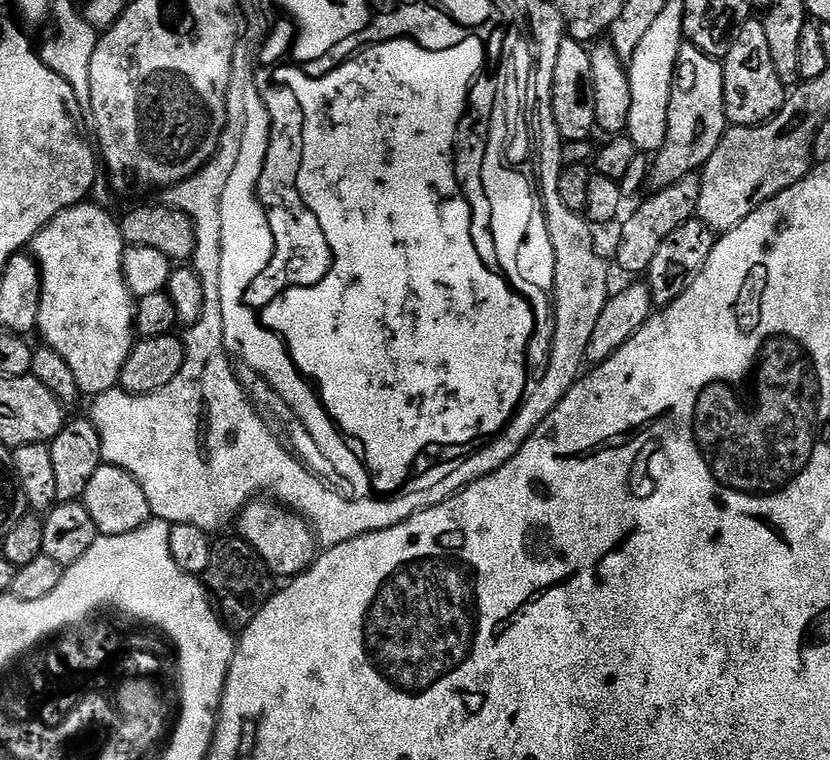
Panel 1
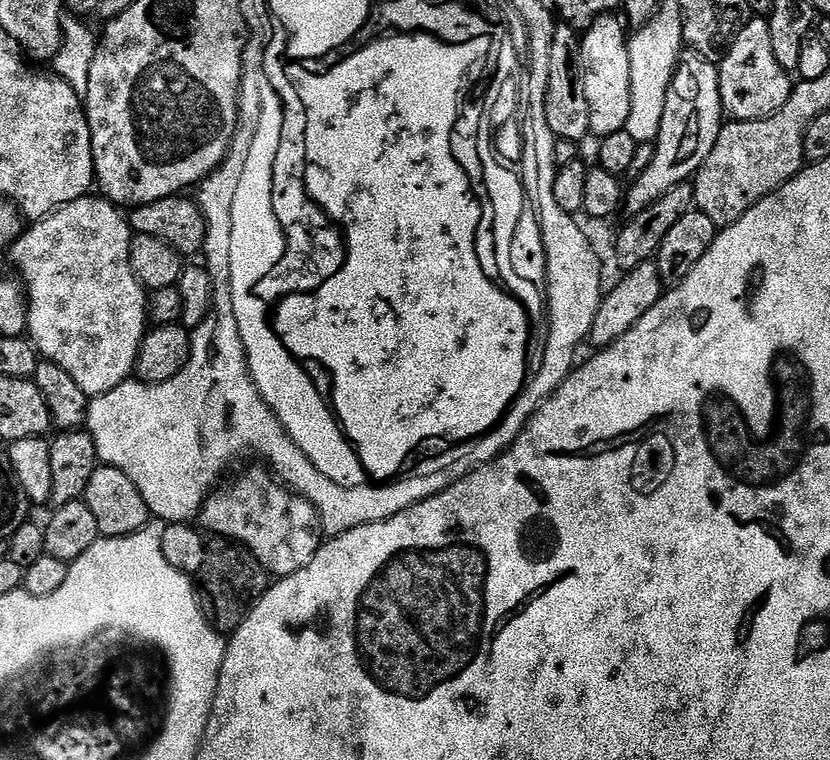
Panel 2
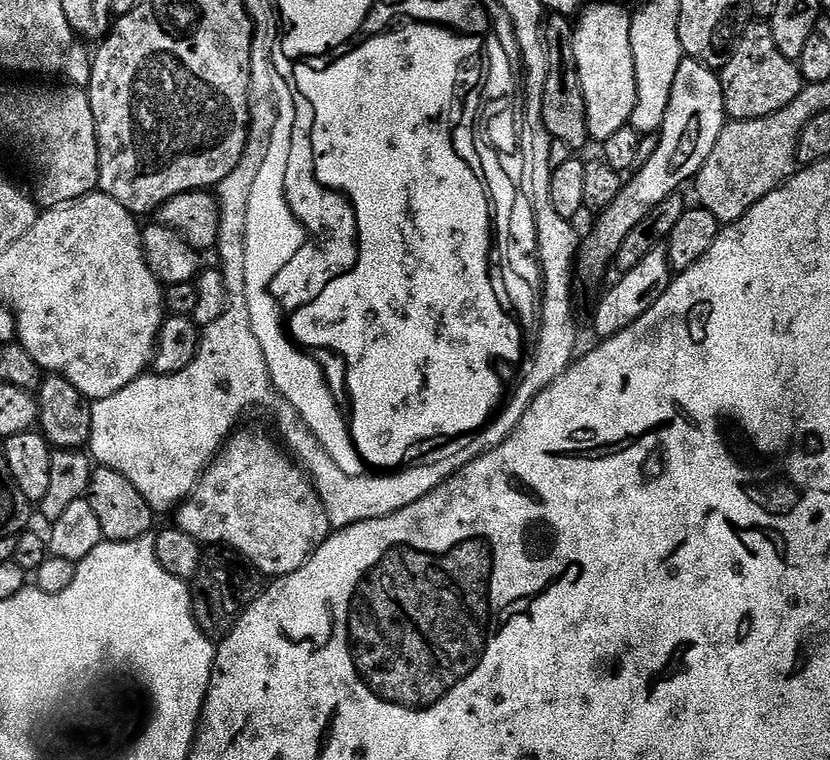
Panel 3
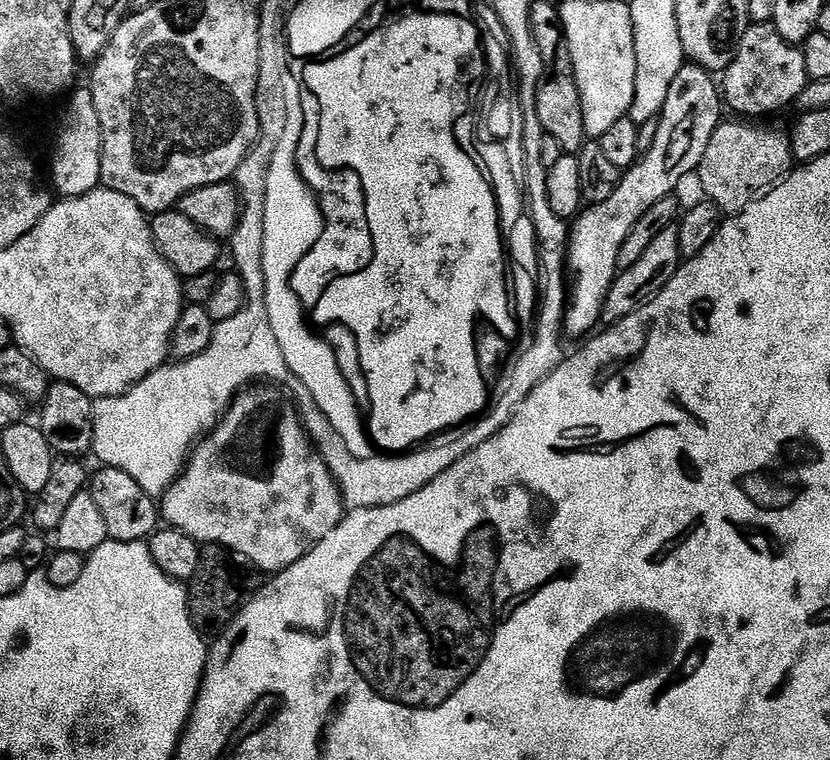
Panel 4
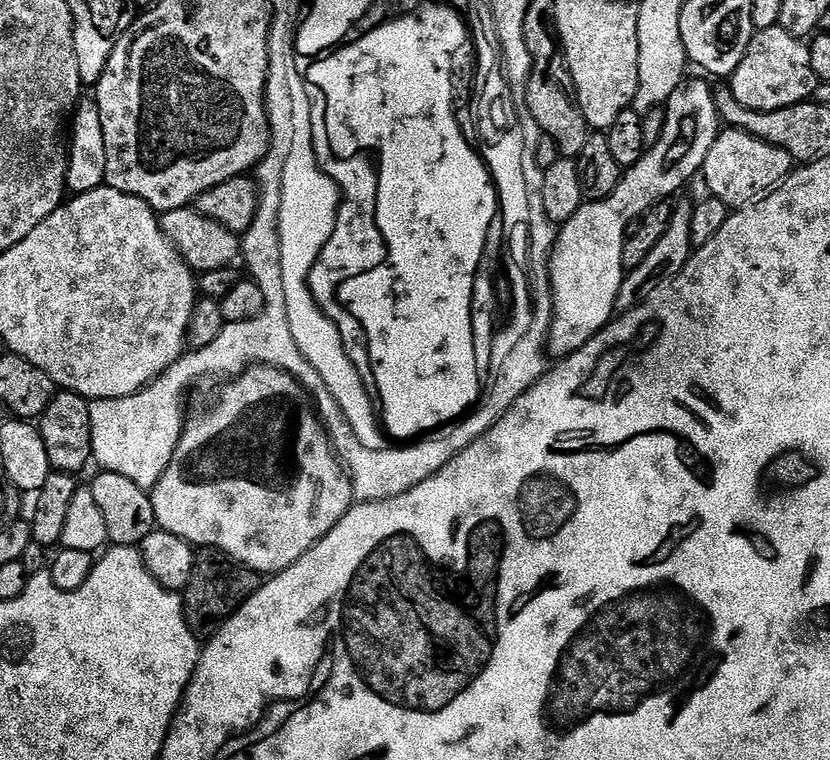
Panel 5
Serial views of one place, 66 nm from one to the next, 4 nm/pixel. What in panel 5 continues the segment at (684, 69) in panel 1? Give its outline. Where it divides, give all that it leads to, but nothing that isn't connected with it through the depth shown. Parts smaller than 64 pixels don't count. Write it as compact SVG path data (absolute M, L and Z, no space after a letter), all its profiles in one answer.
M685 78L680 81L664 108L664 129L655 146L647 149L644 157L621 175L620 185L605 200L588 200L581 204L574 218L559 229L548 262L552 286L552 326L546 341L549 357L574 355L610 323L618 290L626 275L622 250L634 218L655 209L695 172L697 175L703 169L706 154L722 128L722 121L716 115L713 85L704 80Z

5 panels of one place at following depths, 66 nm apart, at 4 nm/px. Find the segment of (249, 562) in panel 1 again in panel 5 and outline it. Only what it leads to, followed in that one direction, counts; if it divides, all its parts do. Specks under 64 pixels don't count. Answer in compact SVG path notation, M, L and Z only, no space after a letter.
M200 548L196 552L190 582L182 593L186 622L197 634L215 632L219 625L229 620L259 590L261 583L261 573L239 564L234 557L228 556L222 549Z

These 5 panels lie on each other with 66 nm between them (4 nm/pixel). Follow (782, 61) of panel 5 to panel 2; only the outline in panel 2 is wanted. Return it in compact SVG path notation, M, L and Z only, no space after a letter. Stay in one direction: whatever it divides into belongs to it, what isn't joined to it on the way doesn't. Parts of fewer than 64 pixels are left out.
M749 19L735 33L718 64L720 107L723 115L733 121L764 120L767 116L772 116L782 110L782 106L786 106L794 87L793 77L782 66L778 66L778 60L774 58L767 19L752 19L756 20Z

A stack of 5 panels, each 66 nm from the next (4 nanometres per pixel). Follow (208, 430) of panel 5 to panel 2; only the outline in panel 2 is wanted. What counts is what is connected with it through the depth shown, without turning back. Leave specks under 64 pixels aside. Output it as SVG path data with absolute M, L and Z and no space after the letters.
M259 467L250 469L245 476L238 477L229 488L217 487L200 508L198 524L205 533L213 532L211 534L213 537L234 540L237 544L246 546L250 554L254 554L254 558L258 558L260 565L273 577L289 576L302 570L302 566L310 563L320 549L322 543L320 516L316 513L316 507L307 498L295 491L289 491L267 467Z

